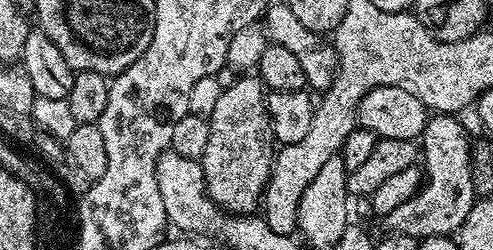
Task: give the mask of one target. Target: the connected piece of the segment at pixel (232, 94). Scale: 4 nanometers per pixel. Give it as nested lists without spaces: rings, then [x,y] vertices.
[[[241,75],[236,78],[233,85],[226,89],[220,90],[216,94],[217,102],[213,105],[213,114],[208,114],[207,120],[209,122],[209,134],[207,135],[207,147],[200,157],[201,170],[203,171],[203,179],[205,180],[205,190],[209,192],[209,198],[212,199],[216,205],[224,207],[228,212],[234,215],[253,215],[258,212],[259,206],[262,204],[265,195],[265,185],[269,182],[269,172],[273,170],[273,159],[275,156],[275,142],[273,140],[273,132],[271,131],[271,123],[269,122],[269,112],[265,106],[265,99],[267,90],[261,84],[261,78],[256,75]]]

